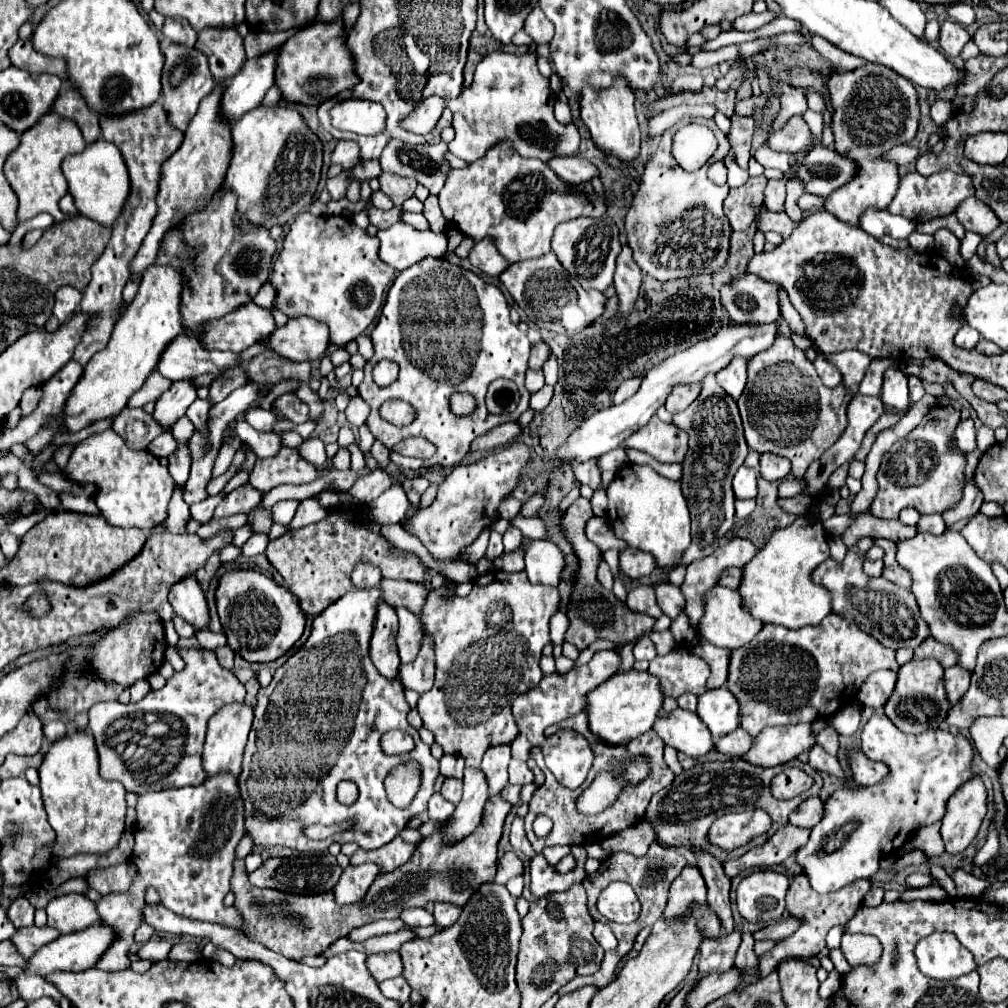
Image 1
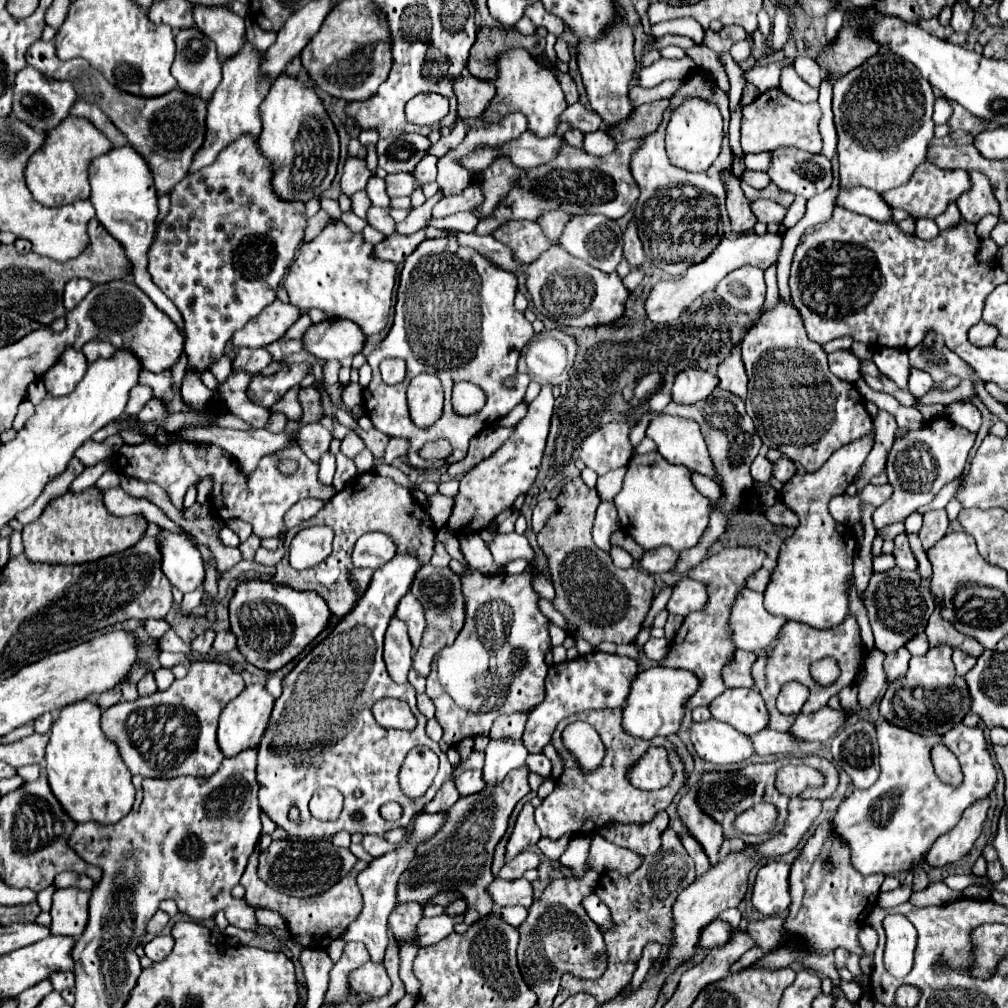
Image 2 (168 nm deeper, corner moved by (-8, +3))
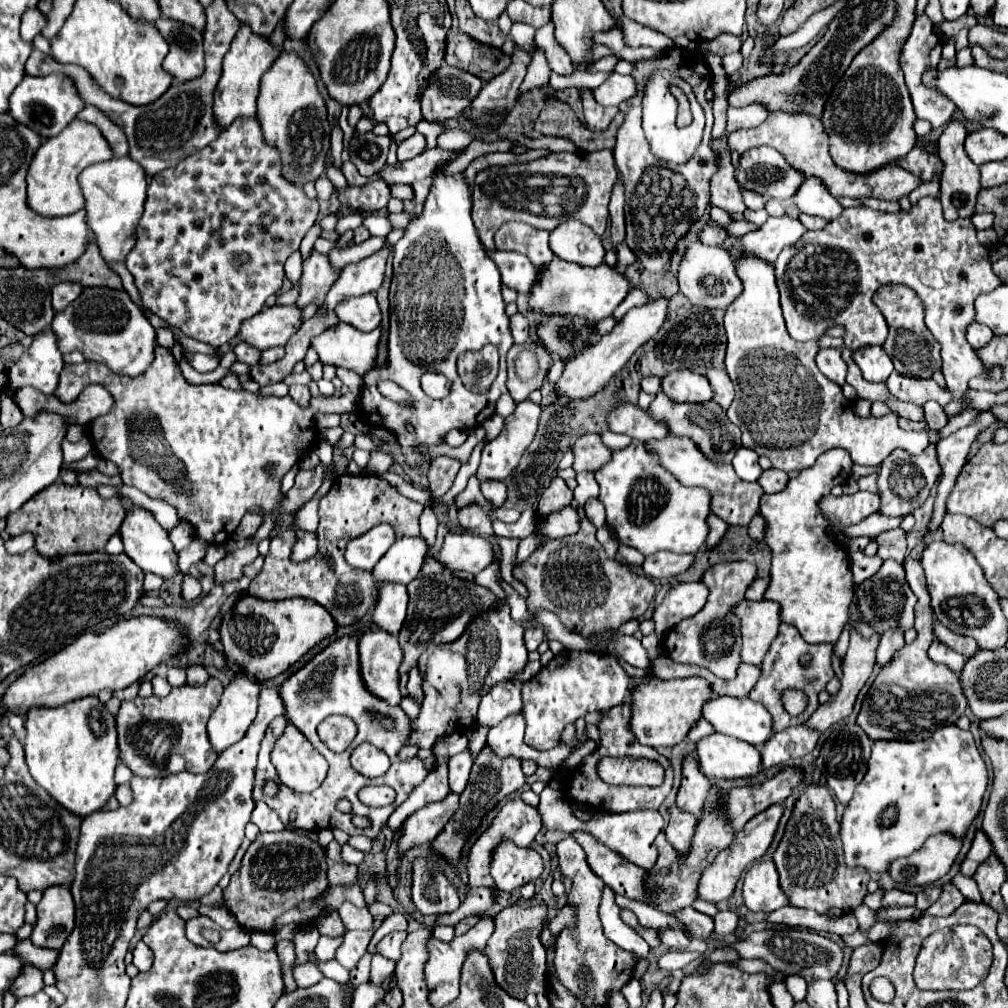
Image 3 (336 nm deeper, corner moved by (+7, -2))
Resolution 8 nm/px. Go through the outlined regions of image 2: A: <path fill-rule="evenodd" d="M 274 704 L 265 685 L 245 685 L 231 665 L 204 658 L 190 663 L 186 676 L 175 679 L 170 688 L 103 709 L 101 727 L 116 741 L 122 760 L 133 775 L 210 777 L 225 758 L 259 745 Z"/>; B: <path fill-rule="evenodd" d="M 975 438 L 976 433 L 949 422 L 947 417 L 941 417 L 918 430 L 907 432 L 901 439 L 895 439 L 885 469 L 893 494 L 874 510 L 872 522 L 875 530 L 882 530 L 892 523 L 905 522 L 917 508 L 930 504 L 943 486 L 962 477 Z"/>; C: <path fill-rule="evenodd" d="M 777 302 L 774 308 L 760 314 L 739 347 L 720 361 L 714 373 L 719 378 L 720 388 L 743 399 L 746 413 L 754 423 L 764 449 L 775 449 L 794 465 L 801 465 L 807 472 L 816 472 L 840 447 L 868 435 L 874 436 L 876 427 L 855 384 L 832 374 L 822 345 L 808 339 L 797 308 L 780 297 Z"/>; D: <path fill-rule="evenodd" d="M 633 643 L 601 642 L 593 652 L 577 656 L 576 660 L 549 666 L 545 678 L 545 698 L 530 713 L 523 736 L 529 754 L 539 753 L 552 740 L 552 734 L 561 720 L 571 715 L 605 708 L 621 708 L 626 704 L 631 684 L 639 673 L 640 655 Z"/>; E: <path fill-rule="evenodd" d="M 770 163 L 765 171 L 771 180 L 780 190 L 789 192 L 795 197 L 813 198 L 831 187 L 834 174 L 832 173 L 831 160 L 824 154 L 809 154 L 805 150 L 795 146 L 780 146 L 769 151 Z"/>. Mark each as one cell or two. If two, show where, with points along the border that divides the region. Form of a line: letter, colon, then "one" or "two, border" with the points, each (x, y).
A: two, border (245, 685), (221, 710), (219, 715), (216, 741), (221, 753), (225, 757)
B: one
C: two, border (738, 348), (747, 378), (745, 399)
D: two, border (594, 651), (627, 655), (637, 663)
E: one

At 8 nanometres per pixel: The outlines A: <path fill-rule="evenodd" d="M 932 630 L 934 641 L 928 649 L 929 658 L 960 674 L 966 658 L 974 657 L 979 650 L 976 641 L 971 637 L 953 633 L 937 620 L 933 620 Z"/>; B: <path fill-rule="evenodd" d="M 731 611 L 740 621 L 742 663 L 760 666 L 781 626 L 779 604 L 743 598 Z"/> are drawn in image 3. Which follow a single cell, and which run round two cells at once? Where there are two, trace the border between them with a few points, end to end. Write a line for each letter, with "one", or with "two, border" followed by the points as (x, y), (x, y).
A: two, border (934, 638), (946, 646), (955, 649), (965, 658)
B: one

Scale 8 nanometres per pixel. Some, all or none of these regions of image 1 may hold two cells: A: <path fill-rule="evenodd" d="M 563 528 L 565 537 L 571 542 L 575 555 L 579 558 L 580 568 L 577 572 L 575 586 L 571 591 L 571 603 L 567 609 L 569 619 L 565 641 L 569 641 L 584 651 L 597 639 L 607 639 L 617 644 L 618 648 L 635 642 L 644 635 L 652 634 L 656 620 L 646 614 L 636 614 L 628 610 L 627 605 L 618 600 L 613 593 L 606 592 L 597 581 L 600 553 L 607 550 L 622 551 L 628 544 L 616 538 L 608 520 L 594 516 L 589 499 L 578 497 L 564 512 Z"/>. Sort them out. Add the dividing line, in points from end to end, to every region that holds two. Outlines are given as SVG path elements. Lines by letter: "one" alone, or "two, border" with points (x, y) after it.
A: two, border (593, 516), (584, 524), (584, 533), (600, 552)

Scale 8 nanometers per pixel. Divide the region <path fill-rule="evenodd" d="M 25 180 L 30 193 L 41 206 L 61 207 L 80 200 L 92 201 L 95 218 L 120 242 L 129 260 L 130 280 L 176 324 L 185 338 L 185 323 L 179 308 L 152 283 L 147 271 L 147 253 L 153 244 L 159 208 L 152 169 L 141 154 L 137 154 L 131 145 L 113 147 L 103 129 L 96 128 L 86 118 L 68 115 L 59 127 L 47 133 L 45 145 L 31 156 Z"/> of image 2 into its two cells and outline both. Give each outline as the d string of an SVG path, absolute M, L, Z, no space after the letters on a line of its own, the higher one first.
M68 115L63 123L47 133L45 145L31 156L25 170L25 180L30 193L41 206L61 207L72 202L89 200L89 168L95 158L112 150L112 142L103 129L96 128L90 120Z
M131 145L112 147L110 152L103 154L91 163L89 168L89 184L91 186L92 201L96 212L96 219L109 232L114 239L120 242L126 259L131 265L130 280L136 284L140 291L145 292L149 300L168 316L183 337L186 336L185 323L179 308L168 296L164 295L154 283L147 271L148 250L153 244L156 232L156 216L158 216L158 197L152 176L152 169L148 161L132 148Z

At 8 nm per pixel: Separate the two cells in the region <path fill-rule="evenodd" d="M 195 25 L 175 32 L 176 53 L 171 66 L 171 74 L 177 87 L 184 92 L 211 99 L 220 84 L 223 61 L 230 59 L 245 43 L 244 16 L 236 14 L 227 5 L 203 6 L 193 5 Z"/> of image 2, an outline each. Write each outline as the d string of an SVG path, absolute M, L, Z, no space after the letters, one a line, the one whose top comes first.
M193 5L195 26L217 46L221 61L230 59L245 43L244 16L236 14L227 5Z
M195 25L175 32L175 42L177 48L171 66L171 74L176 80L177 87L184 92L189 92L204 99L211 99L213 92L220 84L222 76L223 61L217 53L216 44Z

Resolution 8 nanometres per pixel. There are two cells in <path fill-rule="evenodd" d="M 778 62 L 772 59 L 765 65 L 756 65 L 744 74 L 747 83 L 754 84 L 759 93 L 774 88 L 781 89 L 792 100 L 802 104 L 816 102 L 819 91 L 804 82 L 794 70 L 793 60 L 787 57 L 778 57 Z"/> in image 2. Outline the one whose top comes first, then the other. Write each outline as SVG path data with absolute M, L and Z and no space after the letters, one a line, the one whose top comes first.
M778 57L777 59L778 62L772 59L765 65L756 65L744 74L747 83L754 84L758 88L759 93L779 88L782 68L793 64L793 60L787 57Z
M794 65L786 66L782 68L780 73L780 86L781 89L787 96L790 96L792 100L800 102L802 104L807 102L816 102L819 98L819 91L816 88L812 88L807 82L804 82L796 74Z

